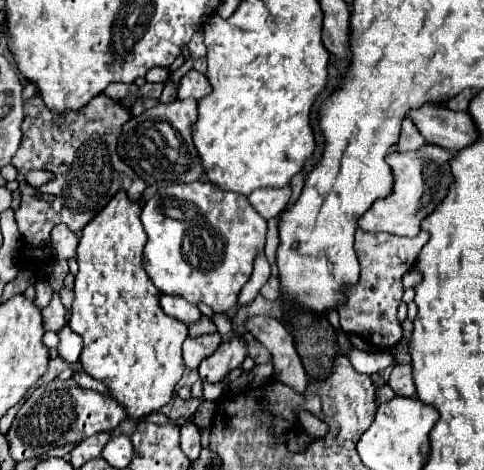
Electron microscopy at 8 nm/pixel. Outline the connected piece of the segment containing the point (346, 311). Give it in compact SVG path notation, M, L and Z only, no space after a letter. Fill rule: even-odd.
M356 230L354 250L360 260L360 282L346 290L346 304L338 308L340 326L348 334L358 334L380 352L388 352L402 340L402 326L396 318L398 304L402 302L402 276L414 268L422 246L428 242L428 232L414 238L400 238L394 234L376 234Z

